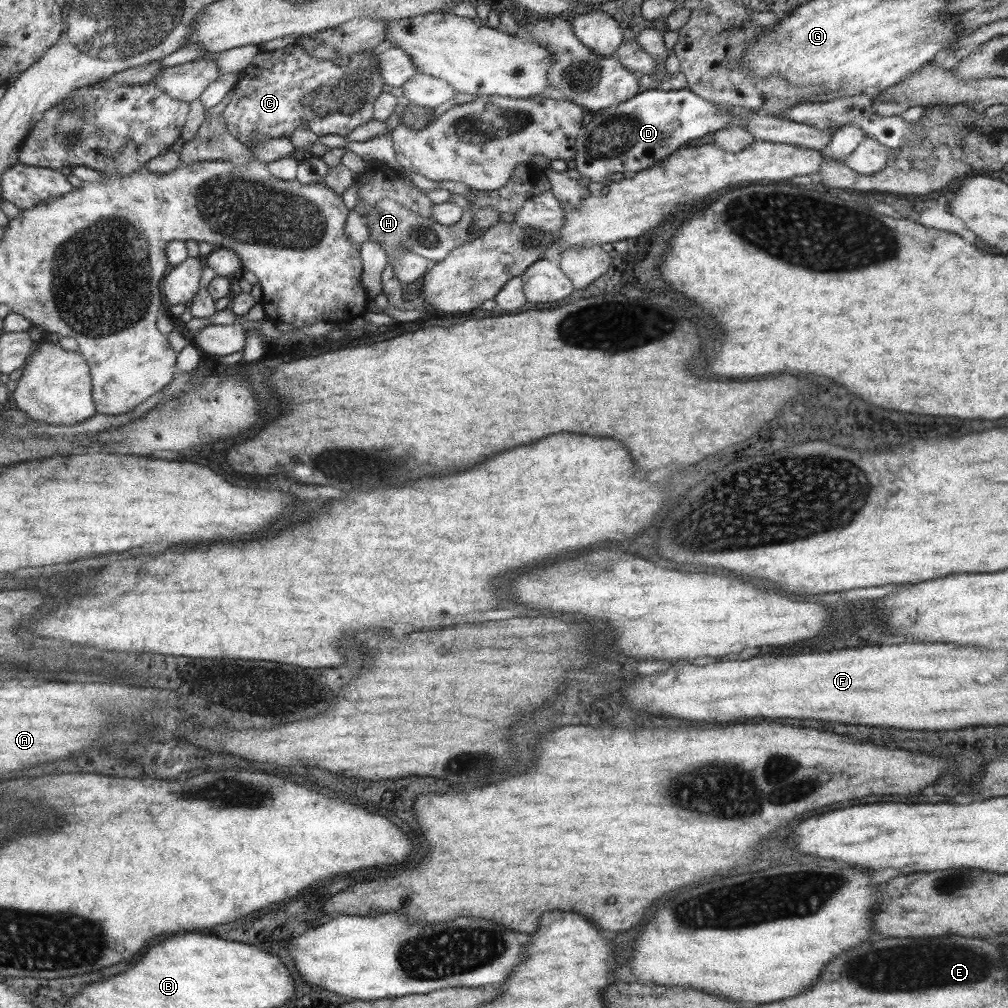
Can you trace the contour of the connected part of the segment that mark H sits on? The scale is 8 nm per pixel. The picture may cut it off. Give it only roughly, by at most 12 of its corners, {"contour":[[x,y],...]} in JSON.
{"contour":[[385,197],[363,215],[387,256],[432,264],[469,242],[467,214],[441,226]]}

